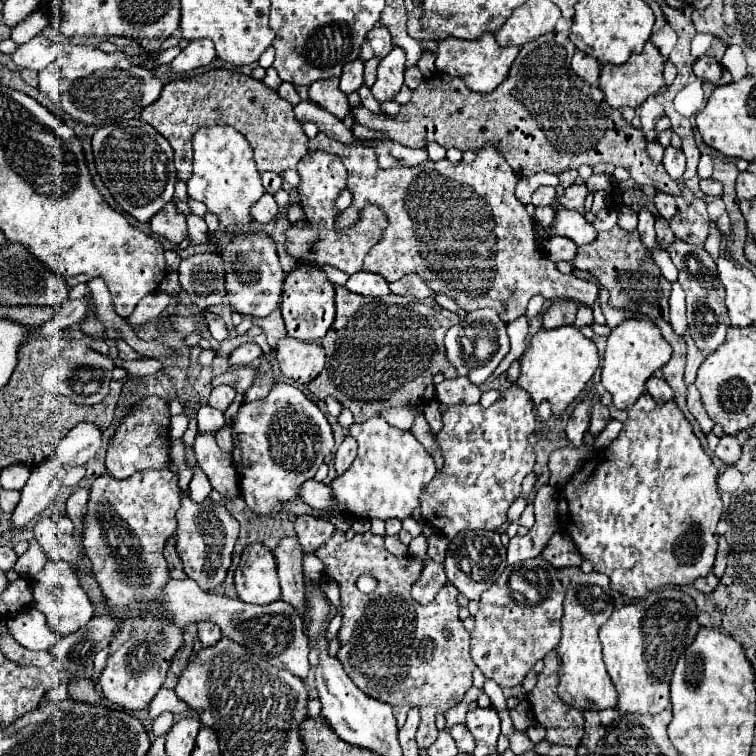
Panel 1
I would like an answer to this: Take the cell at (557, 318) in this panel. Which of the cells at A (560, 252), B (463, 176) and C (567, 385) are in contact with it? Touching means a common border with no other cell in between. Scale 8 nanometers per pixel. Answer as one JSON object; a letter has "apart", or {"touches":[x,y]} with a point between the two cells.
{"A":"apart","B":{"touches":[565,298]},"C":{"touches":[557,327]}}

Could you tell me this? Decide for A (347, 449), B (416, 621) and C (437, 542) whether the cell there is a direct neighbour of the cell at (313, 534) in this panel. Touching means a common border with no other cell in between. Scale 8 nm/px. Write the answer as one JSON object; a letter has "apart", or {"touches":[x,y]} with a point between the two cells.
{"A":"apart","B":{"touches":[325,540]},"C":"apart"}

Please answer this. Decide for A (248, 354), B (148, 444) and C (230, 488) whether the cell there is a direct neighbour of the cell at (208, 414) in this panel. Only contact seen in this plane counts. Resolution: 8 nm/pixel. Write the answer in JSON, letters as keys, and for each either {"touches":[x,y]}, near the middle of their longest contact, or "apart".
{"A":"apart","B":"apart","C":{"touches":[206,433]}}

